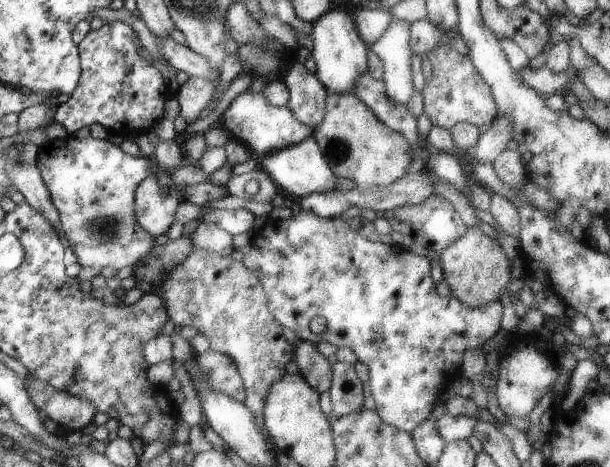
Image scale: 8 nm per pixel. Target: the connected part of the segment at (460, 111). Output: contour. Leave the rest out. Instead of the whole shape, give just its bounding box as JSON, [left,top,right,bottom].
[423,46,497,129]

